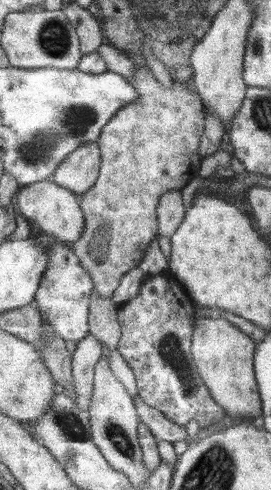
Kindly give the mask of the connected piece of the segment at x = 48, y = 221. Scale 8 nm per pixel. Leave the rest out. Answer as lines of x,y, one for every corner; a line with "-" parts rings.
55,181
37,182
25,186
17,195
20,213
34,222
46,237
73,245
79,241
88,223
79,195

